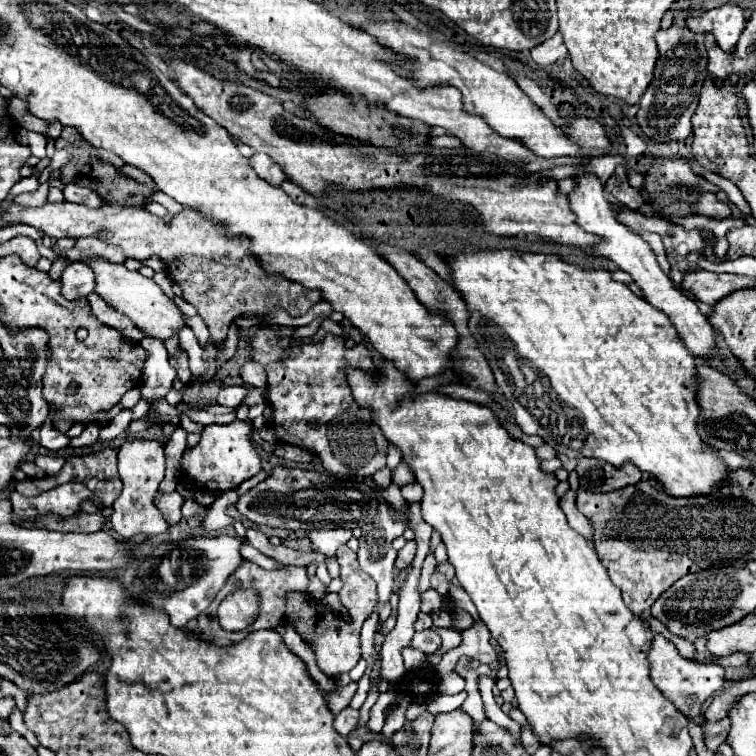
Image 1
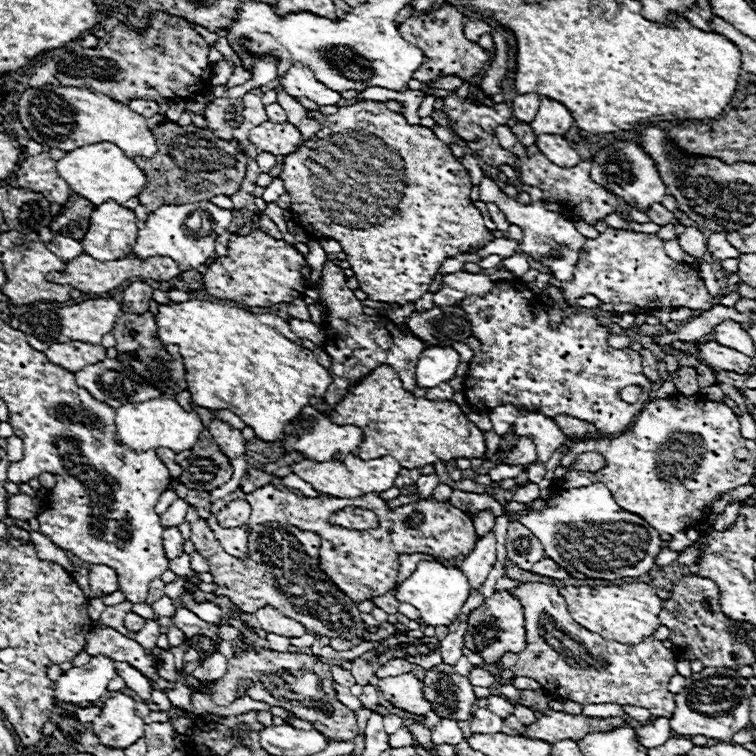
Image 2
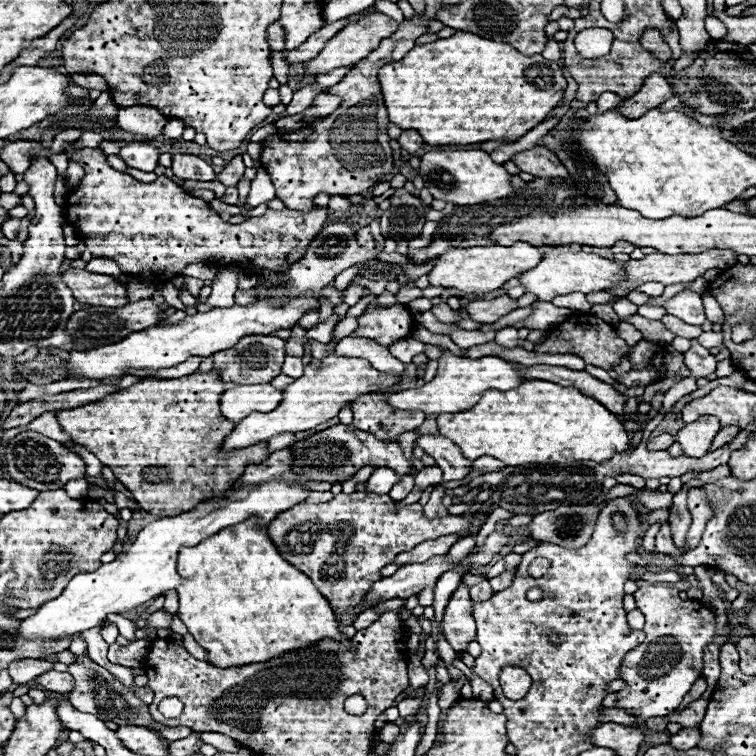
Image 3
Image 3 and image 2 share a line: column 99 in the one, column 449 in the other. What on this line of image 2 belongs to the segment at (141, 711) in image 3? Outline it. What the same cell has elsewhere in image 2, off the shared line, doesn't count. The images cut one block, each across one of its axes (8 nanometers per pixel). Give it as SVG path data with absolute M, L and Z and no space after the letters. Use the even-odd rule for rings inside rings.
M438 664L432 670L426 670L424 676L424 696L432 702L432 710L440 718L458 718L468 720L474 706L472 684L466 676L454 672L454 666Z

